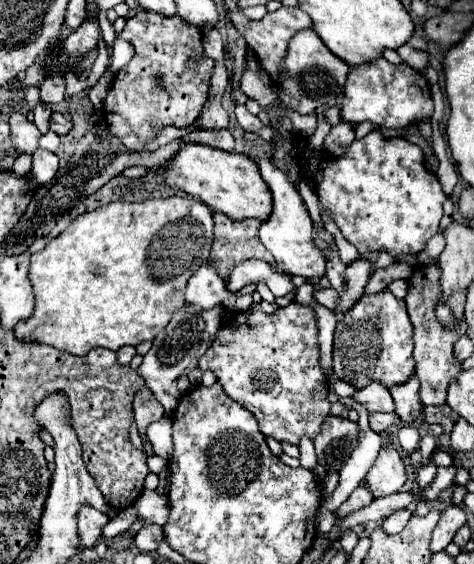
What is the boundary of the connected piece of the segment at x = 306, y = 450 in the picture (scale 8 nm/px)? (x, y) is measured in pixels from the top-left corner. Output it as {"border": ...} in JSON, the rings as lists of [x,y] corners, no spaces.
{"border":[[[310,438],[300,440],[298,448],[300,448],[300,464],[302,464],[304,468],[308,468],[308,470],[314,470],[314,466],[316,466],[316,454],[314,454],[314,444],[312,444],[312,440],[310,440]]]}

